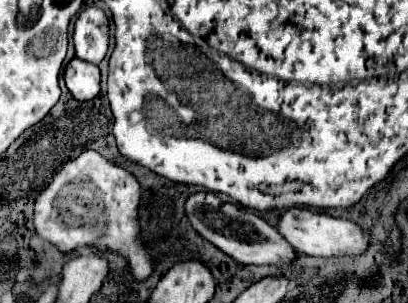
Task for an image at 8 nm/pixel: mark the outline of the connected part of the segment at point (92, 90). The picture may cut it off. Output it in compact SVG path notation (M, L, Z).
M73 59L65 67L65 85L77 101L89 101L99 93L99 67Z

